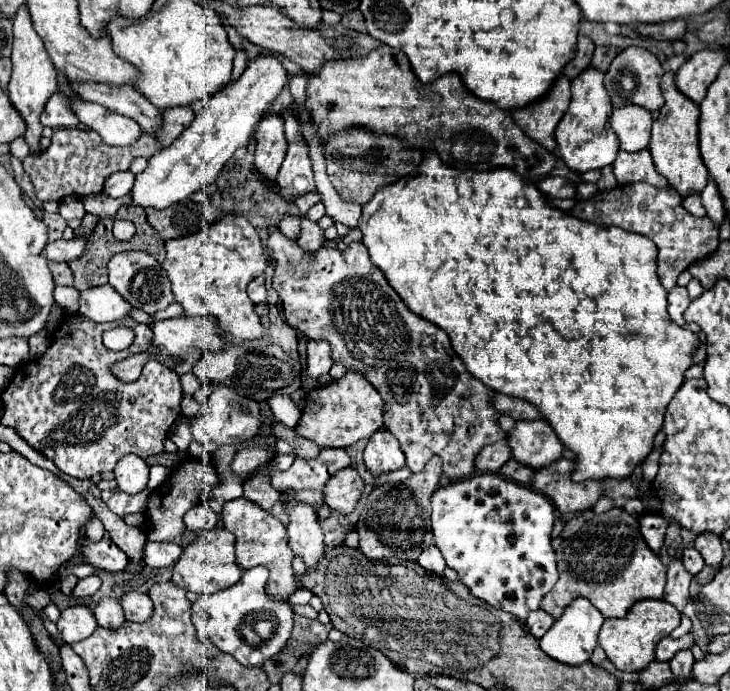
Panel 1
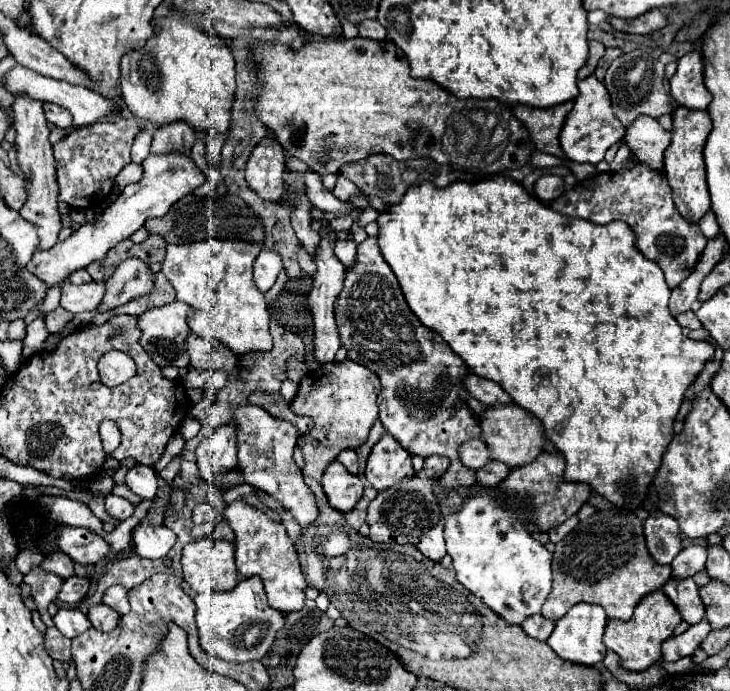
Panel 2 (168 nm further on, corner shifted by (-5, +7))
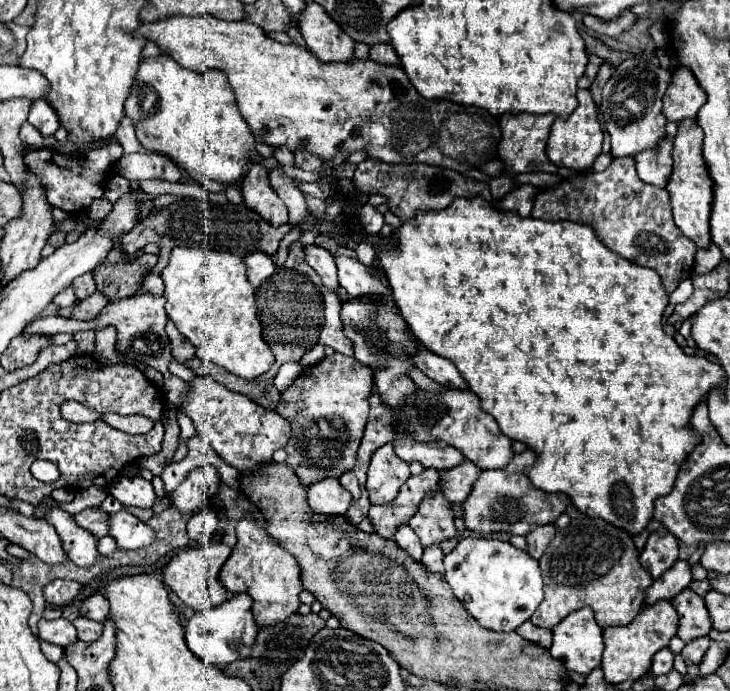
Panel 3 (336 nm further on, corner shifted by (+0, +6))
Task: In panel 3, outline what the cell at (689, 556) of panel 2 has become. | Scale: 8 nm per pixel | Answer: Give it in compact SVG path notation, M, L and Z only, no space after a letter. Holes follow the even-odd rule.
M678 561L670 571L666 571L666 575L662 575L662 579L656 579L648 589L646 589L646 599L644 605L654 605L662 599L674 599L674 595L678 595L682 589L686 589L692 581L692 571L690 565L686 561Z

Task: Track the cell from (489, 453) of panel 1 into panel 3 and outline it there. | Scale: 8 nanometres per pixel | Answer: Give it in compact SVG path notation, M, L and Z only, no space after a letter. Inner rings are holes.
M402 439L402 443L394 443L394 451L406 463L418 461L426 469L432 467L436 471L452 469L460 461L464 461L464 457L462 457L460 451L456 451L454 447L450 447L450 445L442 443L442 441L434 441L434 443L412 443L412 439Z

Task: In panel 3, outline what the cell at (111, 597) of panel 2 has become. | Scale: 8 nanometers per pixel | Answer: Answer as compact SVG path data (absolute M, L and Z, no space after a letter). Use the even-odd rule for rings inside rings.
M94 593L80 605L80 615L94 621L104 621L108 615L108 601L102 593Z

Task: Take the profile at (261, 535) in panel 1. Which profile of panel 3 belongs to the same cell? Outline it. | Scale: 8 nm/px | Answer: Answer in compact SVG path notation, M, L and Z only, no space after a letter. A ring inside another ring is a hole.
M250 515L238 521L236 535L238 535L238 543L220 571L218 577L220 583L232 595L248 593L254 599L252 613L258 627L270 627L272 623L280 623L290 615L294 615L300 607L298 593L302 591L300 567L296 559L286 549L278 547L278 543L274 543L274 539L268 537L266 529Z

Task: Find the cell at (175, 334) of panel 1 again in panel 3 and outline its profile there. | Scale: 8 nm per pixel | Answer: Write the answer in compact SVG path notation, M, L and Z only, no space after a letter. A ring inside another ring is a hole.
M138 293L134 297L126 297L122 301L110 301L104 309L102 315L98 315L98 319L92 321L74 321L74 319L64 319L64 317L40 317L36 321L32 321L24 333L44 333L44 335L54 335L54 333L76 333L76 331L98 331L104 329L108 325L112 325L118 333L116 339L116 349L126 355L128 359L140 361L144 365L150 365L158 371L166 371L168 363L172 361L172 353L170 353L170 341L166 337L164 325L168 321L168 315L164 311L164 303L166 299L162 295L152 295L152 293Z

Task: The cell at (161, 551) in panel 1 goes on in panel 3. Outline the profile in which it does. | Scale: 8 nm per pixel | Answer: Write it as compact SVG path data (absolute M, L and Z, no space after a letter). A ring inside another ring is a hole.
M126 509L110 513L108 535L116 541L120 549L140 549L144 545L150 545L156 539L154 531L146 523L138 521Z

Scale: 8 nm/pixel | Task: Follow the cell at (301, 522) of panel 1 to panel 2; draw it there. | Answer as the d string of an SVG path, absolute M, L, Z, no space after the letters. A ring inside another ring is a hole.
M253 404L237 408L235 422L239 424L239 468L245 474L245 482L267 492L295 518L301 528L309 528L317 520L319 508L315 496L303 480L301 470L293 462L293 448L299 438L297 428L291 422L269 416L265 410Z

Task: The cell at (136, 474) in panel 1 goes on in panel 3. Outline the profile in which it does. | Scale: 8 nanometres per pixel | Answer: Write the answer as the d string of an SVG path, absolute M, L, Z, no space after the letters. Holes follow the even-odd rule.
M120 475L112 481L108 491L126 507L150 509L156 501L156 493L152 489L152 483L148 483L142 477L122 477Z

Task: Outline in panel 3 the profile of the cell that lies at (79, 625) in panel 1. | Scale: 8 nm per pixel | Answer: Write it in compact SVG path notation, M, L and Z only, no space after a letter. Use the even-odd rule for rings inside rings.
M60 617L56 621L40 619L38 621L38 639L52 643L52 645L60 645L66 649L68 643L76 641L76 627L64 617Z

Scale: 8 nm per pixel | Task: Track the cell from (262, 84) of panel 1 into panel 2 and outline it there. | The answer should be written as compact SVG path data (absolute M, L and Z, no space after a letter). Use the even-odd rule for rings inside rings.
M149 154L143 162L143 178L137 184L127 186L95 222L83 224L67 240L57 242L53 248L35 252L31 262L27 264L27 270L47 282L47 286L59 284L67 280L67 274L71 274L73 270L85 268L93 260L105 258L109 248L113 248L123 238L129 238L137 228L145 224L147 218L165 216L177 200L181 200L185 194L191 194L203 182L205 172L193 162L191 154Z

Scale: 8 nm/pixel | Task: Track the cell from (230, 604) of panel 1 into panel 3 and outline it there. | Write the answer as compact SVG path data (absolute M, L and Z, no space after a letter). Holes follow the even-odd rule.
M234 595L232 599L224 601L222 605L212 607L208 611L198 611L198 613L194 613L192 619L188 619L188 623L186 623L186 645L200 659L204 659L212 665L224 667L232 661L246 659L250 655L256 633L258 633L258 627L252 619L250 595Z

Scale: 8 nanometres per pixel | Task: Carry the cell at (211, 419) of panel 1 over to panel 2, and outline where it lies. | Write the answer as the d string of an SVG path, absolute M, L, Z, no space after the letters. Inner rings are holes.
M235 422L215 428L196 448L199 477L209 485L215 484L219 474L237 466L237 426Z

